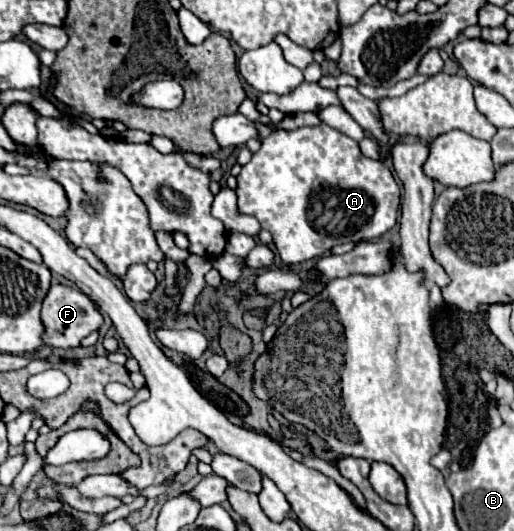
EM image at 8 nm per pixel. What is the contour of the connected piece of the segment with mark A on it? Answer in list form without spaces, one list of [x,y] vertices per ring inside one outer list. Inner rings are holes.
[[[326,124],[272,132],[264,138],[260,150],[252,154],[252,160],[242,166],[236,180],[238,212],[254,216],[260,226],[272,234],[274,246],[284,264],[306,262],[336,244],[380,238],[396,224],[400,206],[400,188],[390,168],[380,160],[366,158],[356,140]]]

